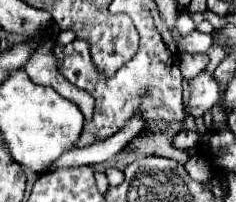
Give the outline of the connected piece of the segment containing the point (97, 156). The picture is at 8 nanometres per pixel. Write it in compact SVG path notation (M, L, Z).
M135 115L131 117L127 123L125 123L125 129L121 129L117 135L105 139L105 141L95 141L93 145L89 147L81 147L81 149L71 149L71 151L65 151L59 159L53 161L53 167L47 169L49 171L55 171L59 167L79 167L79 165L89 165L89 167L97 167L101 163L109 163L113 161L113 157L117 157L123 147L135 137L137 131L141 131L145 125L143 117Z

